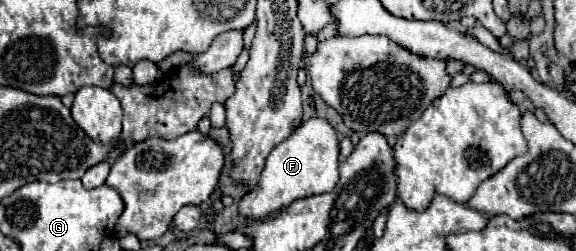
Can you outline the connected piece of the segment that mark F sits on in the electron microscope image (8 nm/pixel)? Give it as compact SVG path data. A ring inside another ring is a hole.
M321 118L305 120L295 132L283 140L267 156L257 186L239 202L239 210L247 218L265 218L267 214L289 206L293 200L331 192L339 182L339 140L333 124Z

